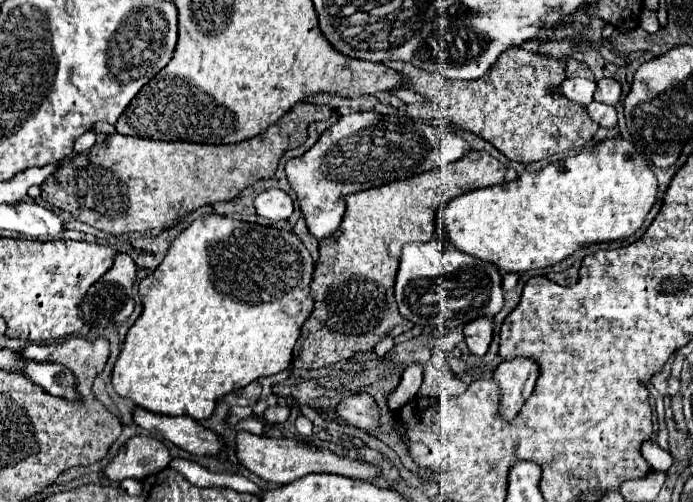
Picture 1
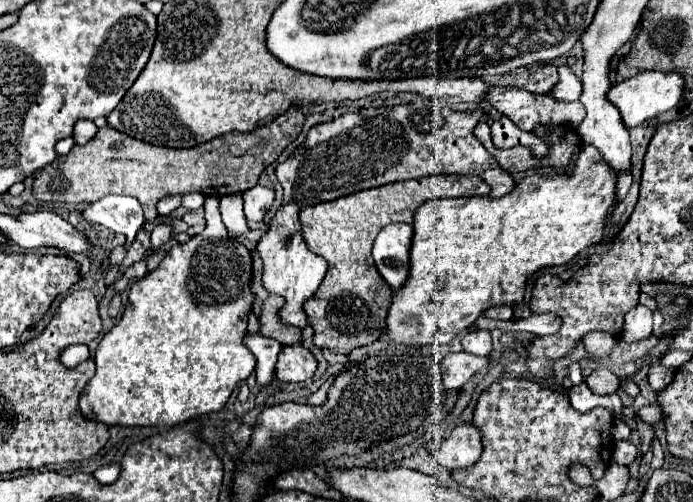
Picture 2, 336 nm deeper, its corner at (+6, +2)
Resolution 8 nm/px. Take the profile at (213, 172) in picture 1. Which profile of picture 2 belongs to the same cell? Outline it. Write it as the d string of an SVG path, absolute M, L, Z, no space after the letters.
M292 106L268 126L260 126L252 132L230 132L188 150L152 146L104 126L88 144L74 146L66 156L58 156L52 164L38 170L32 194L42 202L66 204L92 204L108 194L126 194L138 198L146 220L152 220L158 216L156 202L168 194L200 192L226 196L256 186L262 170L296 140L302 124L304 114Z

